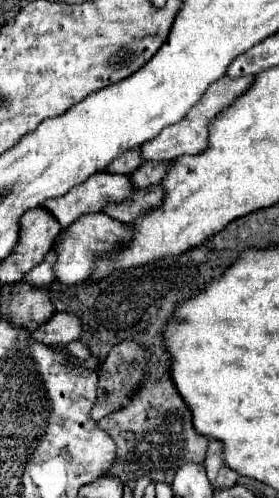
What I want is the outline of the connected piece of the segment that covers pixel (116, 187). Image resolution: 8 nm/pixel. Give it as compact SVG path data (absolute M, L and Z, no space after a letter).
M95 173L83 185L77 185L67 195L49 199L43 203L63 227L69 227L77 217L85 213L97 213L109 203L123 203L135 195L131 177L113 173Z

